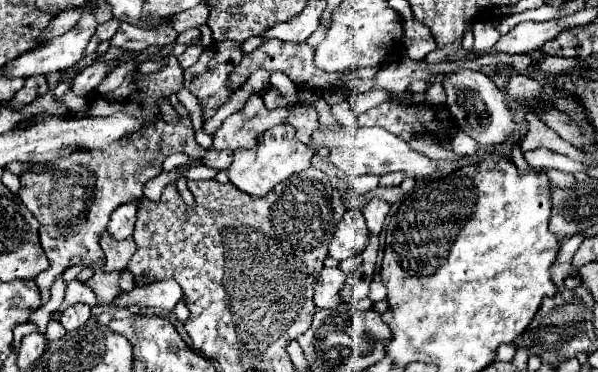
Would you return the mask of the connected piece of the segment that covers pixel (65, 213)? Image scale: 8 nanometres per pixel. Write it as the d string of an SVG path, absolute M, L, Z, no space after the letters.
M170 56L168 64L156 74L140 74L138 80L126 76L124 84L118 90L106 94L104 98L114 102L136 102L142 108L146 108L148 114L154 114L154 120L144 130L134 132L128 138L122 138L120 142L114 142L108 150L76 152L68 158L48 162L56 168L54 174L26 172L20 176L22 186L18 196L40 224L38 228L40 244L50 262L48 270L44 270L44 274L38 274L34 278L34 282L40 288L42 304L48 302L50 286L58 278L58 274L62 274L64 268L68 268L70 264L92 264L92 262L98 264L104 258L98 240L100 234L106 230L112 210L116 210L120 204L138 200L142 196L144 184L162 172L162 162L168 154L190 152L190 158L202 158L204 164L208 164L210 168L228 170L232 162L232 152L204 150L202 146L198 146L188 116L182 116L178 124L164 122L160 118L156 98L178 92L182 84L184 84L184 70L180 68L174 56Z

